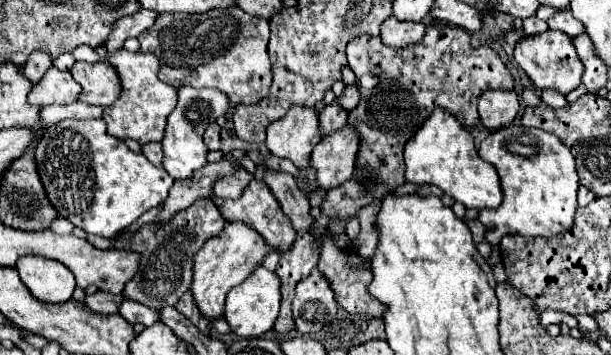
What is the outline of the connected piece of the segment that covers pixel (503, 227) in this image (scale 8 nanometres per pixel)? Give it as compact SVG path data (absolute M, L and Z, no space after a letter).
M511 123L483 139L479 157L497 169L503 187L503 203L497 209L479 213L479 221L485 225L485 239L493 247L497 247L505 235L549 239L571 229L577 209L579 177L573 155L555 135Z

